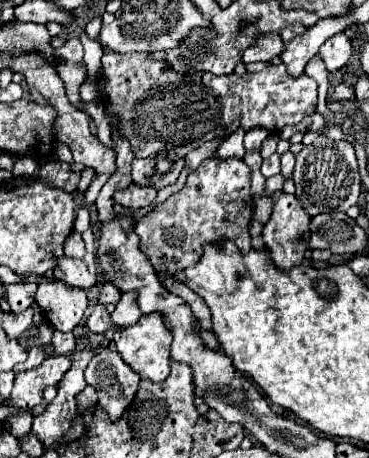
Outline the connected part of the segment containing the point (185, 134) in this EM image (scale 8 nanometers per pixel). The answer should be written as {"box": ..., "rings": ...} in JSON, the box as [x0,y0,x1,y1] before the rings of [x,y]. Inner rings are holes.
{"box":[99,47,317,157],"rings":[[[103,47],[101,65],[101,77],[105,79],[105,83],[99,85],[99,99],[103,103],[105,115],[109,117],[117,133],[129,139],[131,149],[137,157],[151,157],[157,151],[175,151],[179,157],[185,157],[189,151],[201,147],[207,141],[227,139],[239,127],[243,127],[245,131],[261,127],[267,129],[271,135],[277,135],[283,127],[301,123],[303,117],[313,115],[317,109],[317,81],[307,77],[305,73],[293,79],[285,71],[283,63],[267,65],[263,71],[245,73],[243,77],[235,73],[221,77],[209,73],[193,73],[179,77],[169,67],[169,63],[155,61],[149,53],[121,55],[117,51],[109,51],[109,47]]]}

